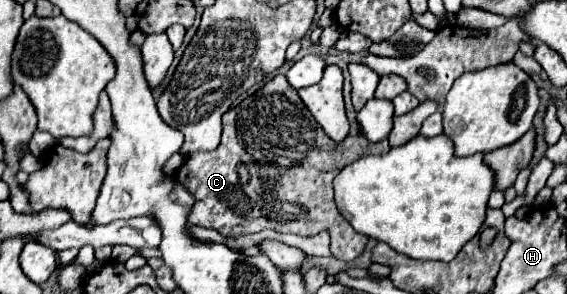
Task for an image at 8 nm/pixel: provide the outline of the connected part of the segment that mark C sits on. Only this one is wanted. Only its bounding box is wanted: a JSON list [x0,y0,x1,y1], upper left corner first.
[177,74,391,260]

